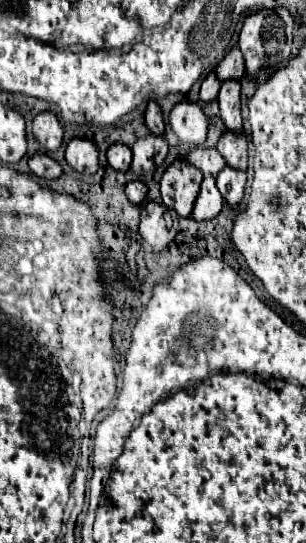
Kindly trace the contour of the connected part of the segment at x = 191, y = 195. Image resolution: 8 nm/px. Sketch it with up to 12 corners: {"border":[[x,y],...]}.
{"border":[[176,158],[166,166],[162,202],[190,216],[202,172]]}

